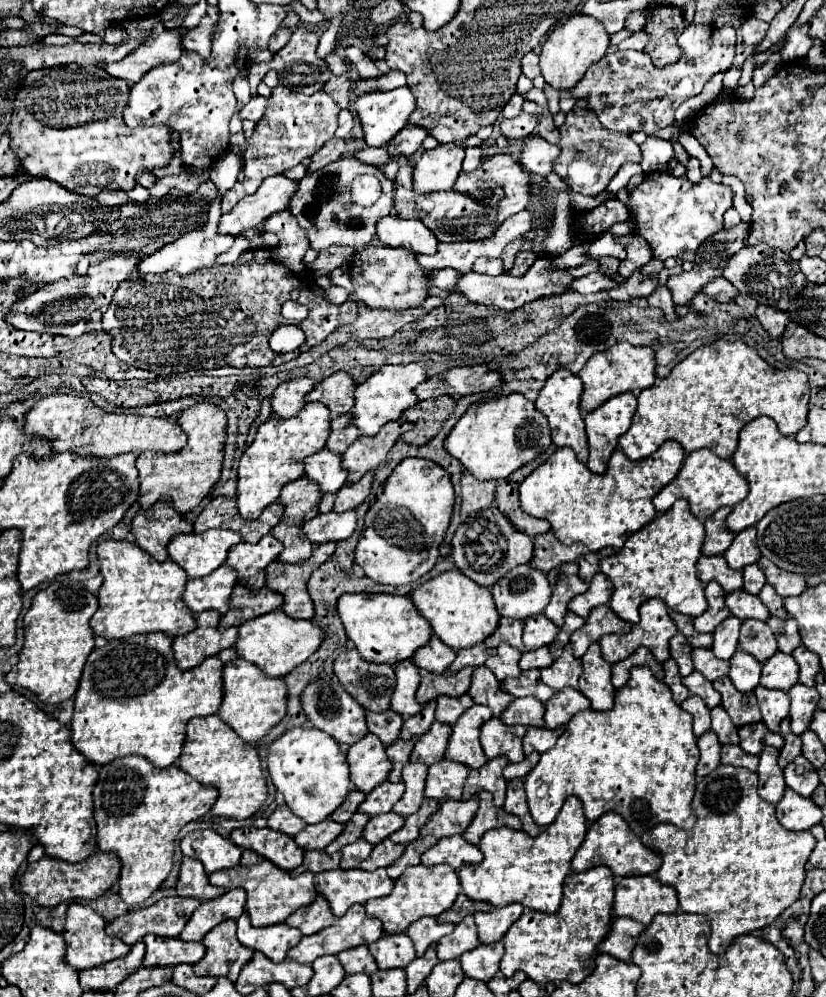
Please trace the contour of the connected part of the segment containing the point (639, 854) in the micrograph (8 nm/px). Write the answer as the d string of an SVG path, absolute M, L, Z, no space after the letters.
M605 813L601 815L597 821L593 821L587 829L585 841L581 843L581 847L577 849L573 861L571 861L571 869L573 871L585 871L597 865L605 865L611 869L613 875L617 877L629 877L629 875L653 875L659 865L661 865L661 857L647 849L637 835L629 829L629 825L625 823L625 819L617 813Z

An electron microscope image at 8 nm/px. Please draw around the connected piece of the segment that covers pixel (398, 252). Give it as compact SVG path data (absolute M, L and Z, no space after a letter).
M369 245L363 251L355 253L349 277L355 285L355 295L369 307L389 309L389 311L407 311L423 305L429 297L429 277L423 267L417 263L417 255L407 249L387 247L387 245Z

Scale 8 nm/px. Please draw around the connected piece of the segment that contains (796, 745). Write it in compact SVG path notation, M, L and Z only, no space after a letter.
M787 717L781 721L781 731L779 731L779 733L781 733L783 739L785 739L785 745L783 745L781 753L779 753L779 767L783 769L789 761L793 761L793 759L801 753L801 739L791 733L791 729L789 729L789 719L787 719Z

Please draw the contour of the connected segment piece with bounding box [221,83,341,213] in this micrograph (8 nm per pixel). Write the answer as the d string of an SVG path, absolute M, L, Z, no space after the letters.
M277 85L271 89L271 97L267 99L267 109L261 121L257 121L255 131L251 139L247 141L249 147L259 147L257 153L249 151L243 155L243 173L245 181L237 183L233 189L225 193L225 199L221 201L221 211L229 213L245 195L253 193L261 181L269 175L283 173L295 165L299 165L305 157L311 157L321 149L321 145L331 139L337 131L337 115L339 115L339 105L335 99L325 93L323 89L313 93L313 95L303 95L293 91L291 87Z

